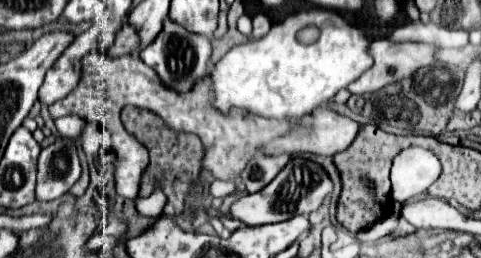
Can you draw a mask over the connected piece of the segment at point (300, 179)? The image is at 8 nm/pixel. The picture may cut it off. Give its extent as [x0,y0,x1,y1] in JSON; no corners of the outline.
[230,156,332,226]

